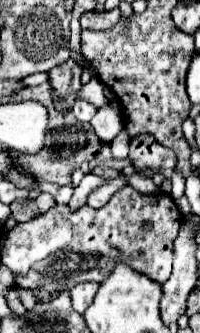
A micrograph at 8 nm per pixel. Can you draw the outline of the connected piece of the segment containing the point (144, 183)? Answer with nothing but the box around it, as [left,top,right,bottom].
[129,174,161,194]

